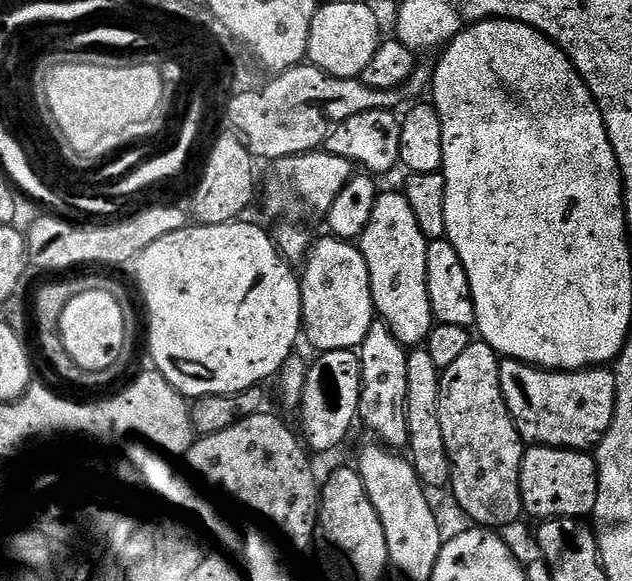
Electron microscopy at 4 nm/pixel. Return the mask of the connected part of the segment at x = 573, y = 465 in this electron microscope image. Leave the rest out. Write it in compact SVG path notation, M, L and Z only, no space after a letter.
M551 444L529 447L524 453L524 461L520 467L520 481L525 509L540 516L539 518L553 516L584 518L596 511L600 479L596 469L596 457L587 451L553 448Z

